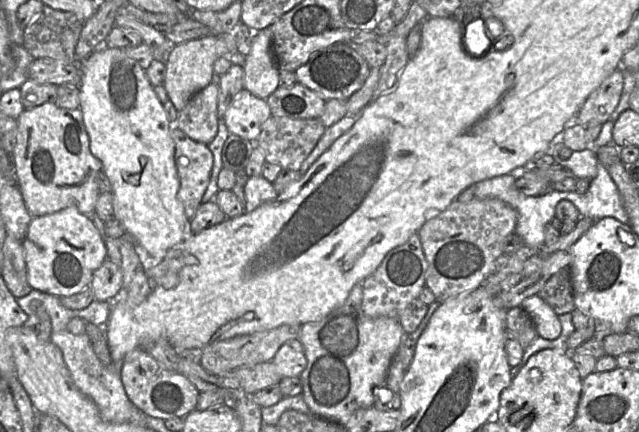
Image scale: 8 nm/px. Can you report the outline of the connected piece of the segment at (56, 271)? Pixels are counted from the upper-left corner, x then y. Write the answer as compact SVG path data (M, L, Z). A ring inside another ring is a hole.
M73 205L52 214L32 217L22 244L30 287L57 297L72 296L87 287L94 271L103 264L107 254L106 244L92 220Z

